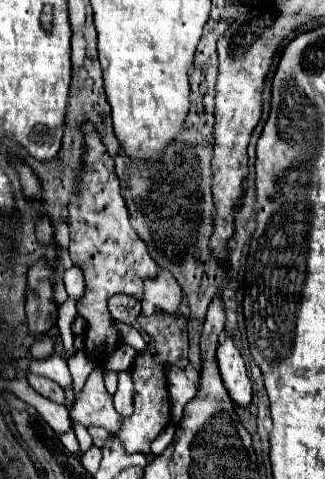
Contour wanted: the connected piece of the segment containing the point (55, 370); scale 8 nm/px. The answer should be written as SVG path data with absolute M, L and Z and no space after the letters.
M54 354L44 360L32 359L28 371L32 374L47 377L59 383L61 387L67 387L69 383L72 383L67 360L61 355Z

